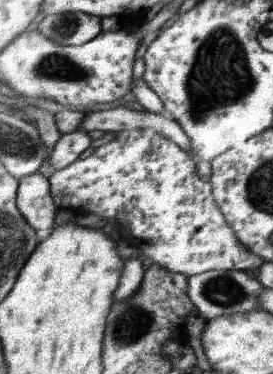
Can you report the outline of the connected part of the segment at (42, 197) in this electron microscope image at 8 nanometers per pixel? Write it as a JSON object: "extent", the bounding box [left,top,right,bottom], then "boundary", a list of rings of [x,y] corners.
{"extent":[17,171,58,229],"boundary":[[[39,171],[20,178],[17,190],[17,208],[35,229],[48,229],[54,225],[58,212],[54,202],[50,178]]]}

